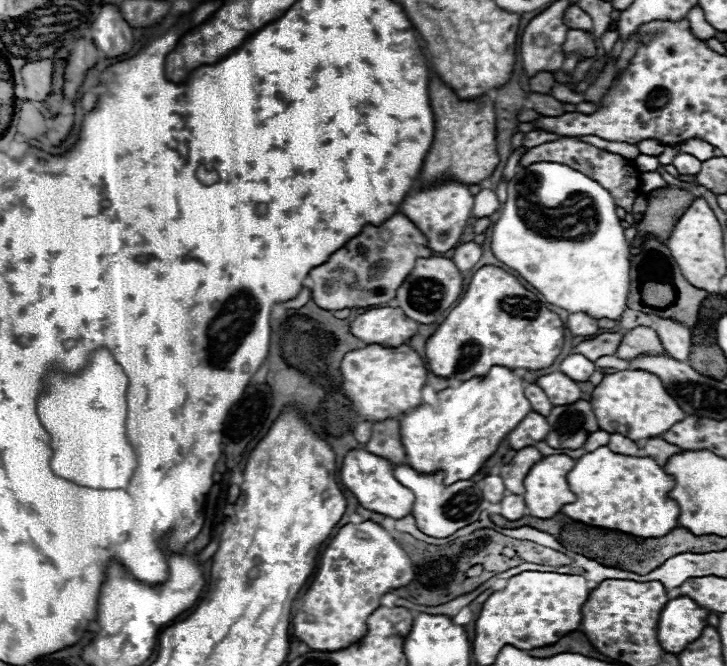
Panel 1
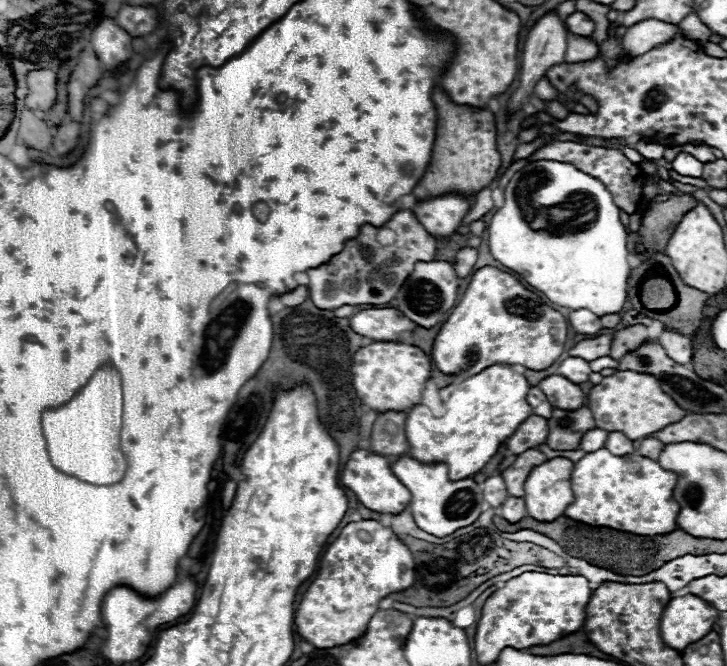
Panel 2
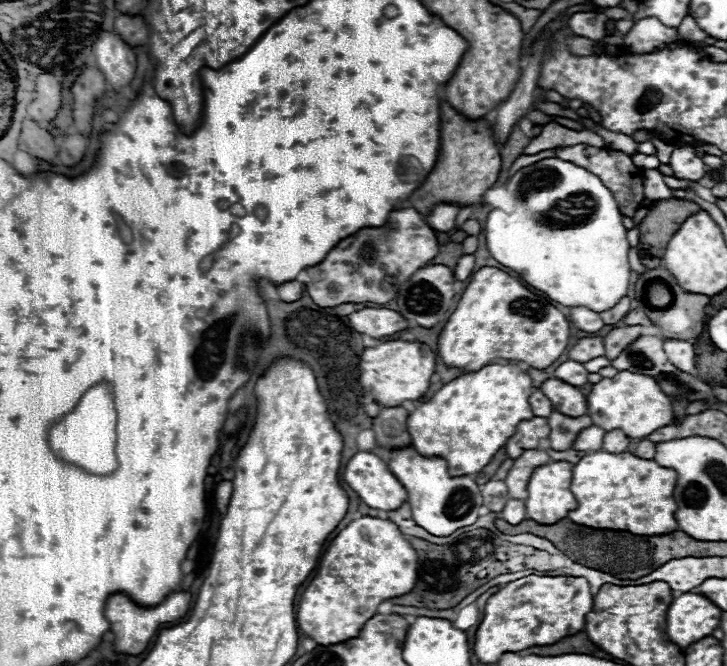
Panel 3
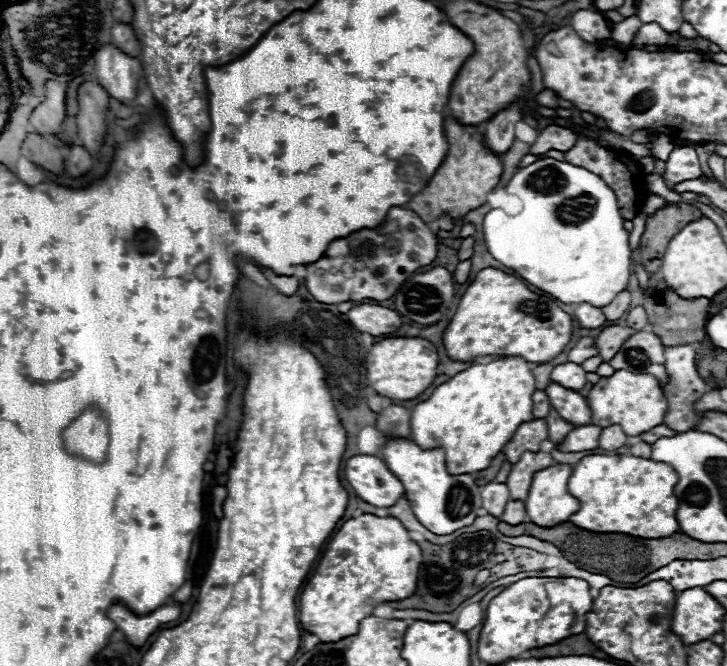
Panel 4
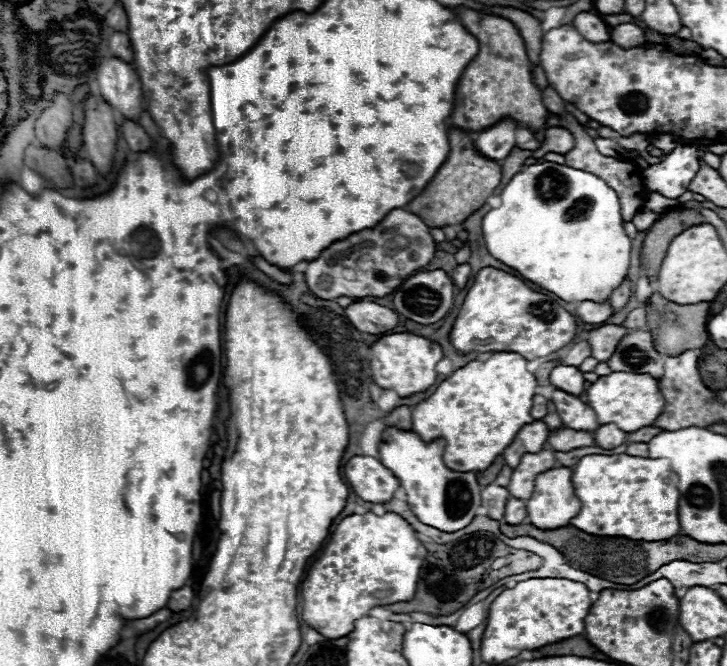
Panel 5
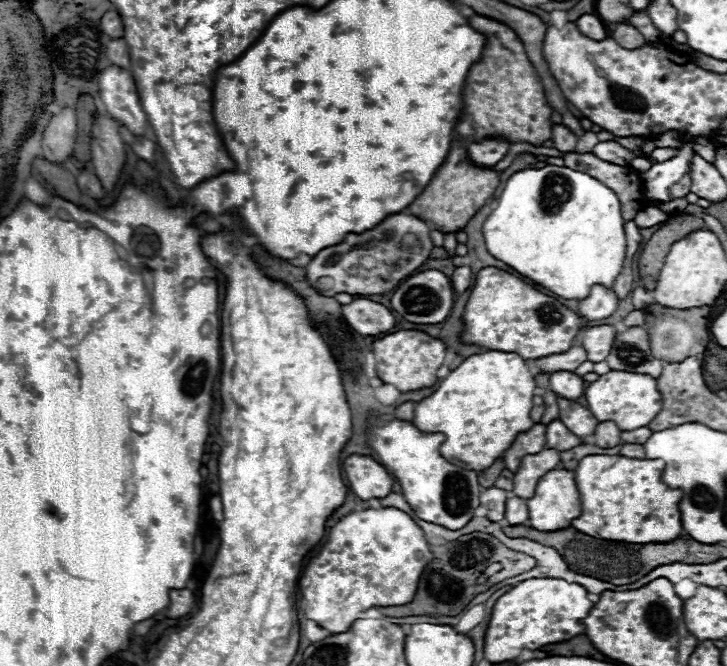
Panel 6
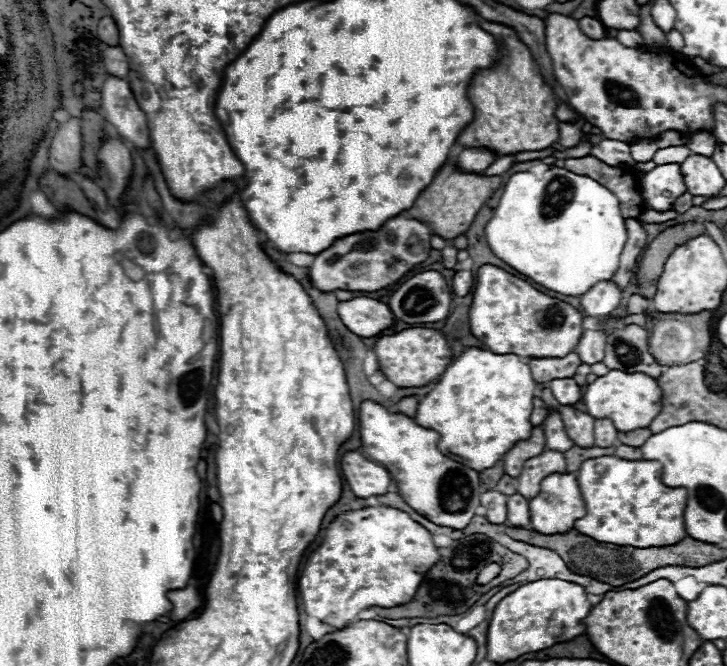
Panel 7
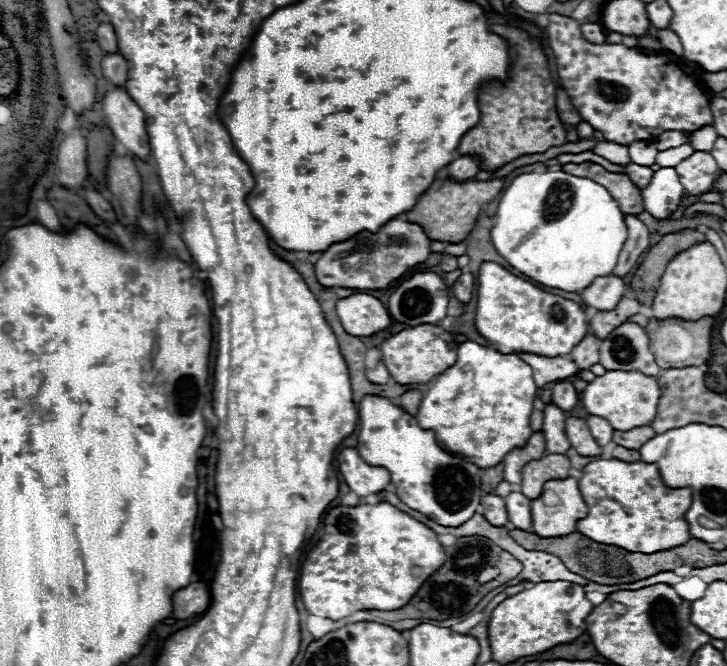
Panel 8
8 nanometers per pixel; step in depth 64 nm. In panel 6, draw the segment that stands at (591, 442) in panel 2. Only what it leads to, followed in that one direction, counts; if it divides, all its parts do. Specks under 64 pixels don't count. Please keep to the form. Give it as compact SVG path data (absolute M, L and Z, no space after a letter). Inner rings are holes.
M554 420L552 424L546 426L546 446L548 448L564 452L578 444L582 444L582 440L576 434L572 434L560 420Z

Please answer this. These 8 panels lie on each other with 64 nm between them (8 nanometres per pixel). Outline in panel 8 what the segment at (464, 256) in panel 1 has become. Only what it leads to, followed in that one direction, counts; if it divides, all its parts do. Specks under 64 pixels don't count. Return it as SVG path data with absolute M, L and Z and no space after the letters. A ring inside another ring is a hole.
M470 272L466 274L460 274L458 280L454 282L452 286L452 292L454 296L460 300L460 302L468 302L472 298L472 292L474 292L474 276Z

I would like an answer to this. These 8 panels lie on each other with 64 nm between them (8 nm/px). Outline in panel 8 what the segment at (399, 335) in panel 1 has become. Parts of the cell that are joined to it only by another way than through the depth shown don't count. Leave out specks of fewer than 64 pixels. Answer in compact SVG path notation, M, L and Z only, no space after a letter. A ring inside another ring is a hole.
M352 294L336 302L336 314L352 336L372 336L392 324L384 304L370 294Z

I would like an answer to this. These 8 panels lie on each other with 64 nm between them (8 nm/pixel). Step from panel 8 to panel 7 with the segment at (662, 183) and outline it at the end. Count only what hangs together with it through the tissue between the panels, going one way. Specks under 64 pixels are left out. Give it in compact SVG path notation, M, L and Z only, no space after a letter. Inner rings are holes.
M678 162L656 166L654 170L642 176L640 184L646 206L660 212L670 210L674 200L684 192L688 192Z

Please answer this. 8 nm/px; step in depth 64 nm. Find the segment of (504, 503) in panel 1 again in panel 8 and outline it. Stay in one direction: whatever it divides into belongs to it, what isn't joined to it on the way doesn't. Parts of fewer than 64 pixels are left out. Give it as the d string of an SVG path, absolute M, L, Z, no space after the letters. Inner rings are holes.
M512 492L504 498L506 510L508 510L508 524L516 526L518 530L530 530L532 516L530 516L530 498L526 498L522 492Z

